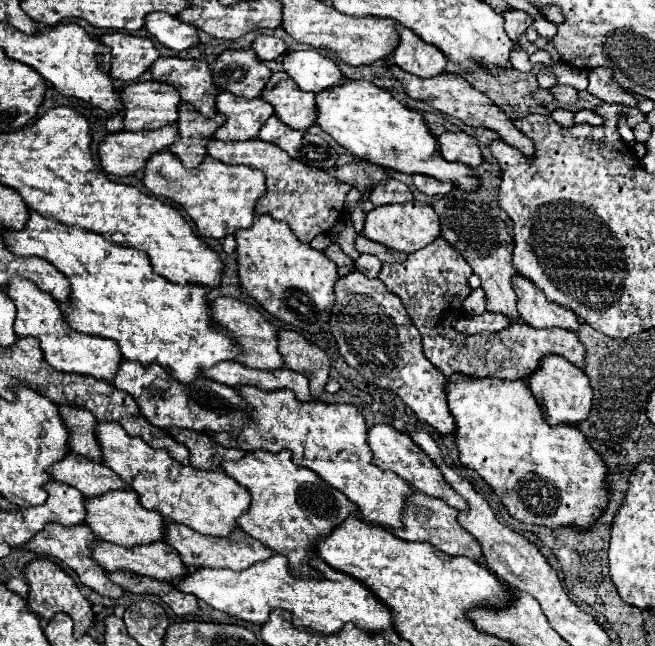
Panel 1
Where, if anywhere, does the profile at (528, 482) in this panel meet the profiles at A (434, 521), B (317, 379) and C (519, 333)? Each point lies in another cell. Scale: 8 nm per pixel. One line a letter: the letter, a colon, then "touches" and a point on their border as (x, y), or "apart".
A: apart
B: apart
C: touches (486, 376)

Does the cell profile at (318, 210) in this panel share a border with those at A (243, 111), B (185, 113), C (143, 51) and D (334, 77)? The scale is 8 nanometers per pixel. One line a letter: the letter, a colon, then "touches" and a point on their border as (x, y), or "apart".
A: touches (233, 140)
B: touches (205, 145)
C: apart
D: apart

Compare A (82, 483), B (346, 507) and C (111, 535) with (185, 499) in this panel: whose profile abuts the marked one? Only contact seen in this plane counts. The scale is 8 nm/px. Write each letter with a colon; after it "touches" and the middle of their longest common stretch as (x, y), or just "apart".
A: touches (116, 474)
B: touches (246, 489)
C: touches (147, 507)

